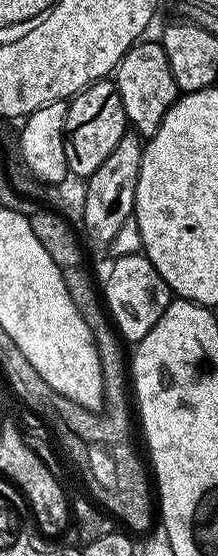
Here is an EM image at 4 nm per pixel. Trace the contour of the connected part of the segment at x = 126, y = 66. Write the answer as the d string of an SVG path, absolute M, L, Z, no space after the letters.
M142 39L127 50L127 54L118 62L115 79L119 98L123 98L123 110L128 127L136 135L148 138L159 130L169 107L177 101L179 89L175 74L171 74L171 62L156 39Z

